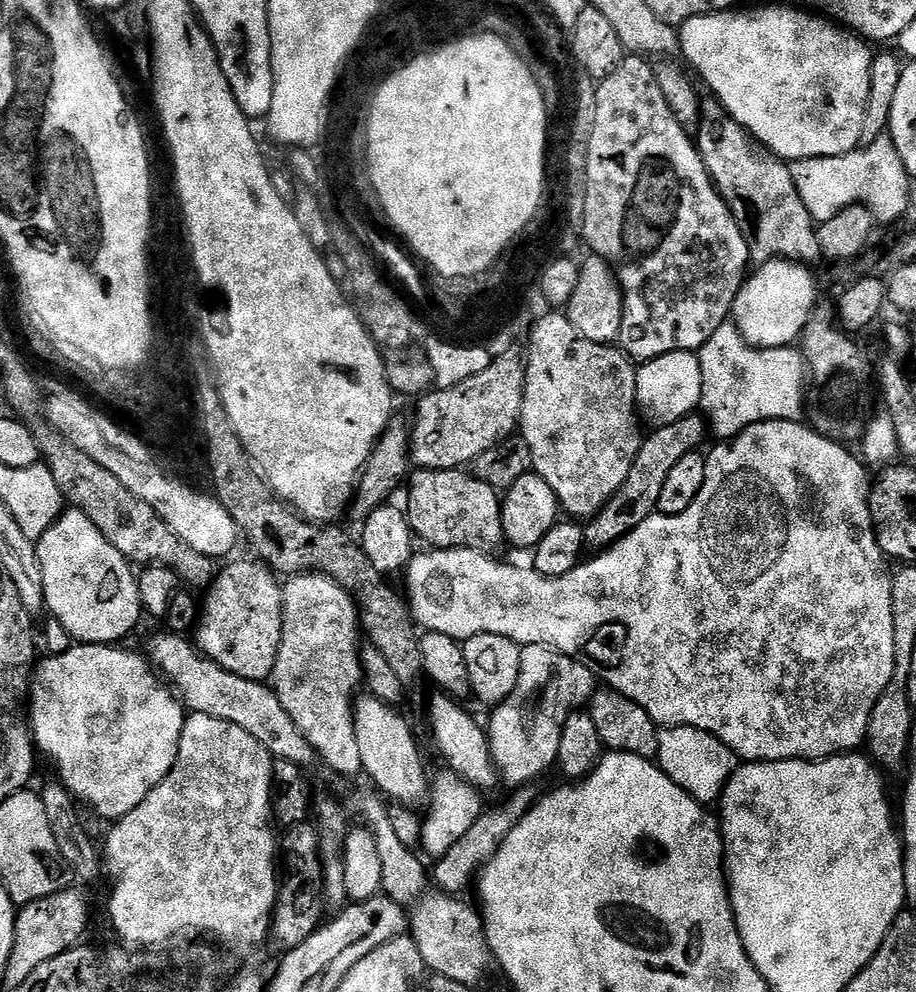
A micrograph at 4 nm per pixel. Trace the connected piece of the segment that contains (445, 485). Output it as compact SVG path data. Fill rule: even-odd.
M451 468L446 471L426 471L417 469L411 473L408 480L408 504L406 515L413 533L420 537L433 549L466 548L485 554L496 554L502 546L505 547L504 527L501 522L503 508L499 493L473 473L465 469Z

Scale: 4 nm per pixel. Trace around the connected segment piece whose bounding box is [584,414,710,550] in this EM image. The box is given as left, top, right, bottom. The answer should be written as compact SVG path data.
M700 414L686 418L678 418L678 422L670 422L670 426L653 427L652 433L645 435L640 441L640 449L634 458L634 466L630 466L630 474L626 474L626 482L610 498L610 502L599 514L587 521L584 528L584 539L589 549L603 550L617 544L627 532L632 532L646 518L658 509L658 494L662 494L662 485L674 465L686 454L697 451L701 447L704 435L709 435L710 429Z

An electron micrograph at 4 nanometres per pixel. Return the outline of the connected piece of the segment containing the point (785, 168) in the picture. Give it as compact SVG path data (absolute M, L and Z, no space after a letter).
M715 99L703 101L694 143L700 149L712 185L720 192L746 238L749 257L757 265L778 259L808 262L819 253L817 221L798 198L791 167L755 140Z

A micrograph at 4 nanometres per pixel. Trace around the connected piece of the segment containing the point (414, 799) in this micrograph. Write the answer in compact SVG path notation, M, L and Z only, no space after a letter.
M371 694L361 695L355 701L352 721L358 738L358 754L362 758L363 775L368 775L389 801L396 800L392 802L416 810L420 803L421 807L429 799L430 776L424 773L424 760L412 737L411 726L396 712L399 711L395 707L384 704Z

